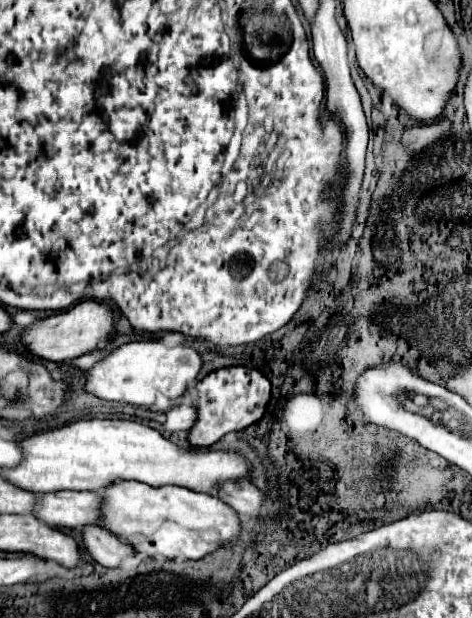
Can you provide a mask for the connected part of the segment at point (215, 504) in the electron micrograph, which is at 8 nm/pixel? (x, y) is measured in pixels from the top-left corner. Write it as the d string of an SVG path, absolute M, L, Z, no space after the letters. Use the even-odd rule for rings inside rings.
M113 483L103 495L107 501L105 529L85 527L83 531L85 549L103 567L137 567L151 559L155 563L199 560L217 551L223 543L233 543L241 535L241 519L235 509L213 495L189 491L185 487L155 489L145 487L145 483ZM135 553L137 562L121 564L125 557Z

